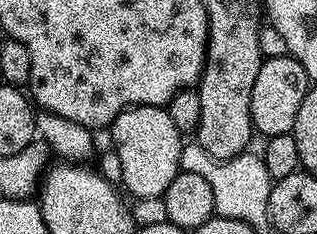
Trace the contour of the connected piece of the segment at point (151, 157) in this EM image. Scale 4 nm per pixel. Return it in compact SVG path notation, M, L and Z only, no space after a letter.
M132 105L108 126L114 140L114 153L118 156L118 169L122 172L125 192L131 198L161 197L168 191L168 183L180 172L180 151L184 135L172 123L169 108L160 105Z

